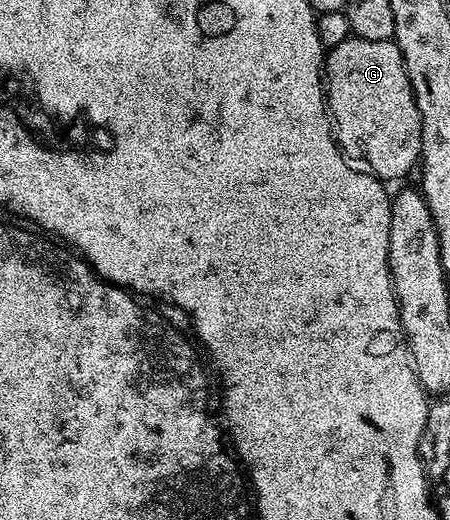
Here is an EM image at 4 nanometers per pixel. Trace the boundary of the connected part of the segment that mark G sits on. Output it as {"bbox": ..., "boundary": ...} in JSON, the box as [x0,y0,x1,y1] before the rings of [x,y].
{"bbox":[326,37,422,179],"boundary":[[[350,37],[342,41],[342,45],[331,48],[326,55],[326,106],[334,124],[336,144],[344,152],[345,159],[363,165],[377,179],[400,179],[421,162],[422,121],[404,58],[393,40],[366,41]]]}

